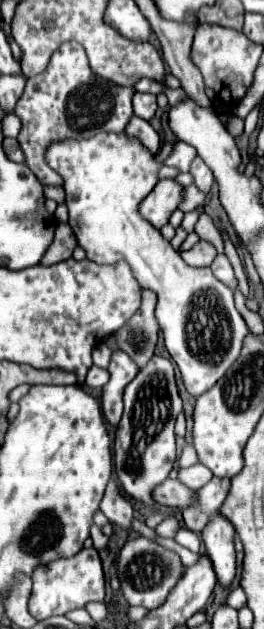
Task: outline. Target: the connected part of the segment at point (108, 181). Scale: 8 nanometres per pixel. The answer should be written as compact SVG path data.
M100 132L88 140L56 140L46 148L46 162L62 176L70 226L78 244L88 252L88 260L98 264L126 260L140 286L156 292L156 318L186 390L192 396L208 392L238 358L248 326L234 306L232 290L210 268L188 266L160 230L140 216L138 204L156 186L158 170L164 164L126 132Z

